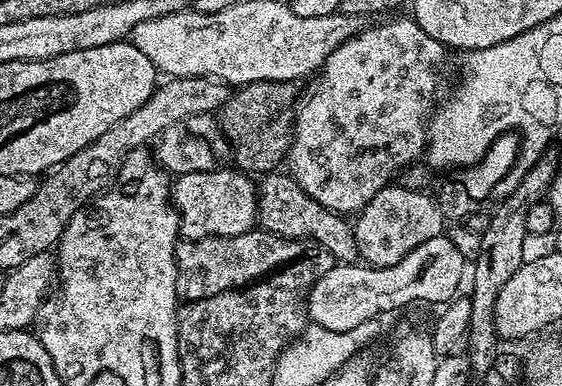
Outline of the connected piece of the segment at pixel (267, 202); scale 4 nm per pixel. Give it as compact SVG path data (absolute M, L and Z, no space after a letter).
M281 170L271 171L257 180L258 188L258 218L257 226L268 233L276 233L285 239L300 239L309 241L321 250L332 253L335 261L342 265L350 265L359 258L356 237L351 220L347 216L339 215L336 211L329 211L320 201L308 197L304 189L289 173Z

